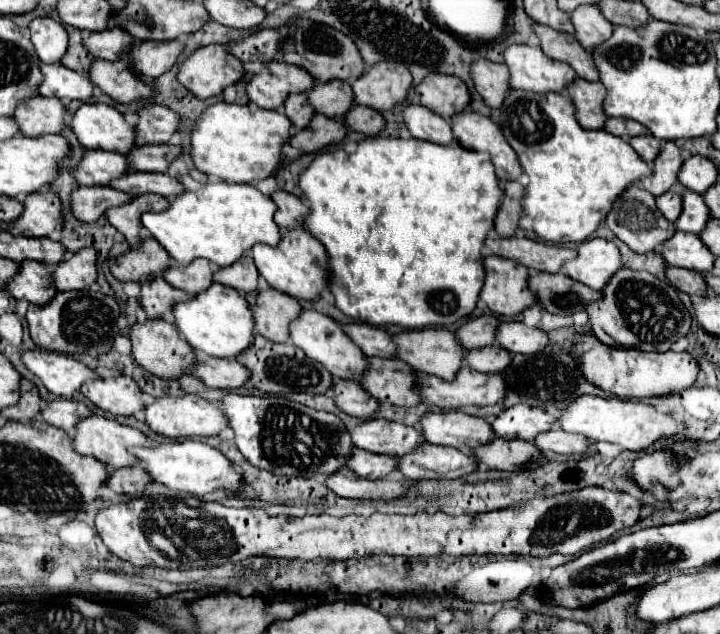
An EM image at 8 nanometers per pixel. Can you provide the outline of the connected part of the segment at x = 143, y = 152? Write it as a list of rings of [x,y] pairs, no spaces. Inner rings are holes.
[[[142,145],[132,149],[128,155],[130,165],[136,171],[150,171],[150,173],[166,173],[170,163],[182,153],[176,145]]]

